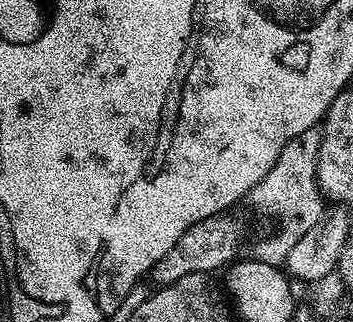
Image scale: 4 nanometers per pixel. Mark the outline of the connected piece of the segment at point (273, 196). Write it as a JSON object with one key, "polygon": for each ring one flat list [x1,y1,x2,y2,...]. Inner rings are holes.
{"polygon":[[320,126,307,129,307,133,299,133,299,137,291,137,287,145,283,145,283,153,279,153,279,161,271,165,271,173,255,185,247,196,250,203,261,215,274,215,281,224,274,235,269,235,257,247,256,258,268,261,284,261,287,253,291,253,295,241,319,221,319,217,325,212,327,200,317,185,317,158,319,157,319,145,321,144]]}

